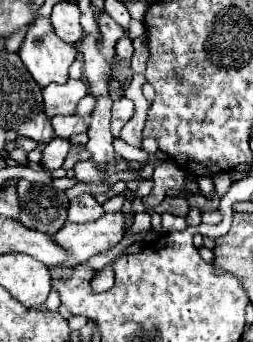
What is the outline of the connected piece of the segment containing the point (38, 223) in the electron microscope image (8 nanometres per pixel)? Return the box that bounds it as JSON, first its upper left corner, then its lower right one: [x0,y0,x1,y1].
[18,181,68,235]

